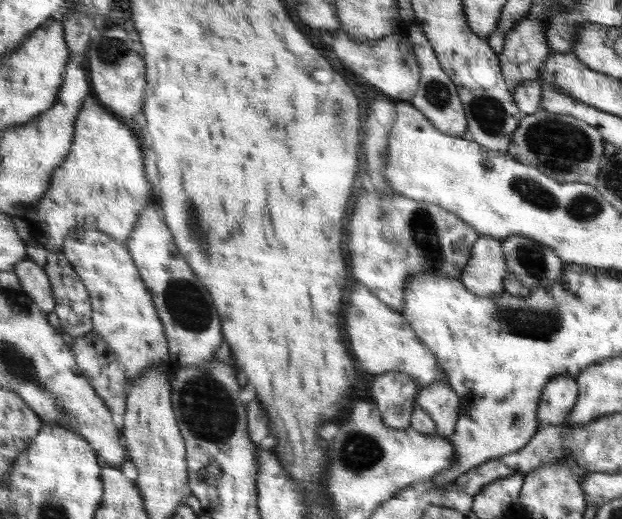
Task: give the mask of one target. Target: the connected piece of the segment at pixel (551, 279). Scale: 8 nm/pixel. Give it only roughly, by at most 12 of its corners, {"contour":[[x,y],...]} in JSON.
{"contour":[[526,236],[502,238],[507,272],[528,288],[562,276],[552,248]]}

